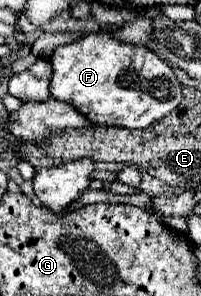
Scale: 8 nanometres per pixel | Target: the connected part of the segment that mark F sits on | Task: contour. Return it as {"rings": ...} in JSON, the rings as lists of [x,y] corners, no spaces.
{"rings":[[[105,31],[57,47],[49,61],[53,65],[51,97],[73,105],[95,125],[145,129],[169,115],[183,99],[181,85],[163,59],[147,47],[121,43]]]}

